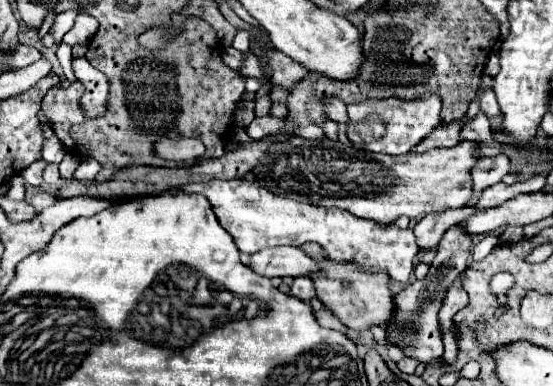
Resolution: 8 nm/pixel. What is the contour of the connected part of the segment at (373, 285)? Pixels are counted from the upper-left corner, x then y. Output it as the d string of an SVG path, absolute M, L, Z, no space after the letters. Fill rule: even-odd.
M310 243L306 247L300 247L302 251L306 251L306 255L310 255L316 263L320 263L324 267L322 275L312 277L316 283L316 293L318 299L324 303L326 309L330 309L348 329L354 331L368 331L372 325L384 325L390 315L392 315L392 307L394 307L394 299L392 293L388 289L390 279L386 279L386 275L370 275L370 271L362 271L360 267L354 265L346 265L346 263L330 263L330 259L326 259L322 255L322 249L316 247L316 243ZM350 279L350 287L344 287L342 281Z

